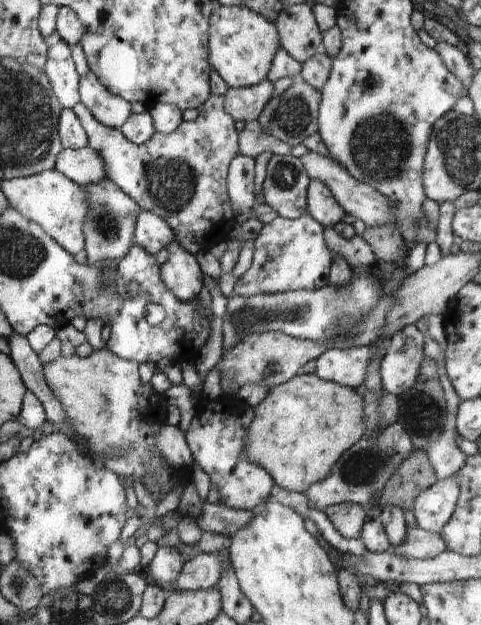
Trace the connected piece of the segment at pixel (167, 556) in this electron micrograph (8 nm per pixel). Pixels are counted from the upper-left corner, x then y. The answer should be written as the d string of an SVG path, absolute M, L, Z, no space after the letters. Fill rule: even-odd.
M158 548L151 562L147 565L144 573L152 583L160 586L166 593L177 581L177 577L182 574L185 563L182 561L180 553L175 548Z

